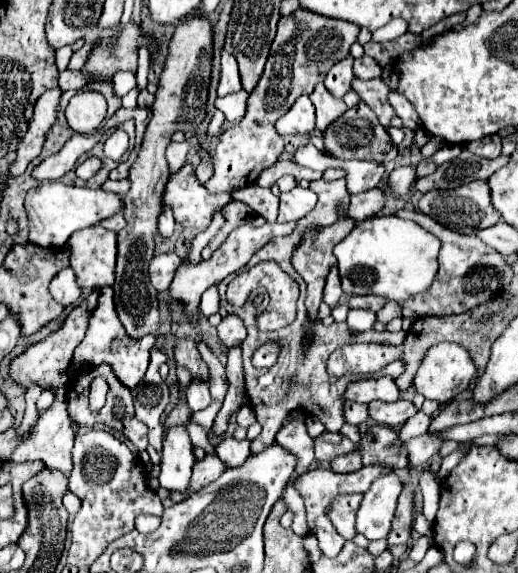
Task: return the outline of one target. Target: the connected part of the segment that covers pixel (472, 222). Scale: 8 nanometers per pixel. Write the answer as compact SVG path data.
M473 181L469 185L457 187L457 189L435 189L419 199L419 211L435 219L437 223L445 225L451 231L459 233L477 233L485 227L491 227L499 223L499 215L495 215L495 207L491 207L491 197L487 191L487 181Z

